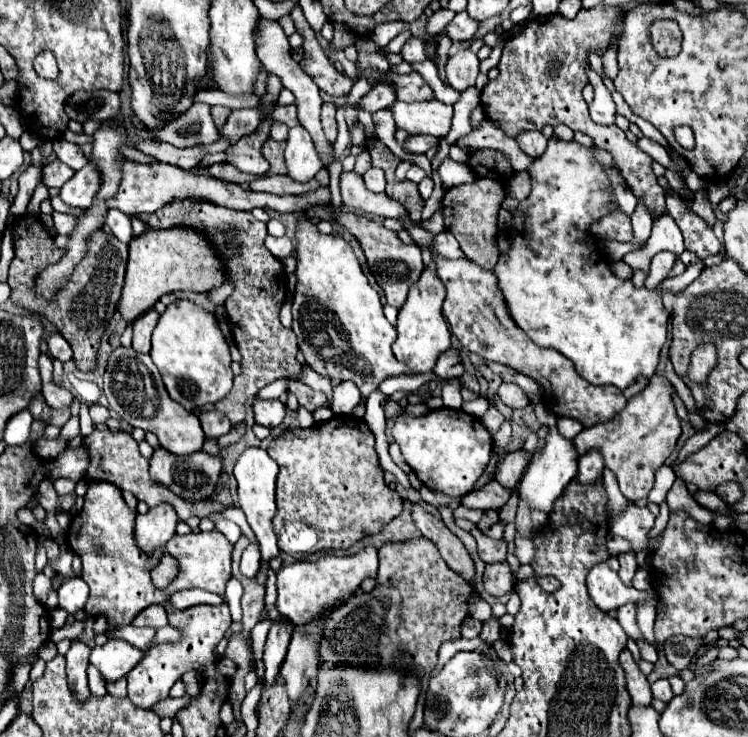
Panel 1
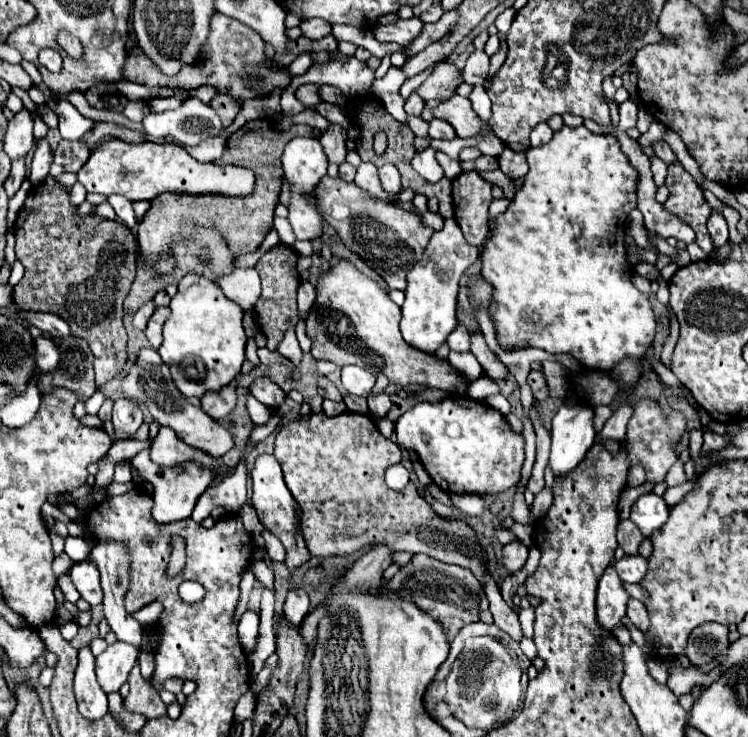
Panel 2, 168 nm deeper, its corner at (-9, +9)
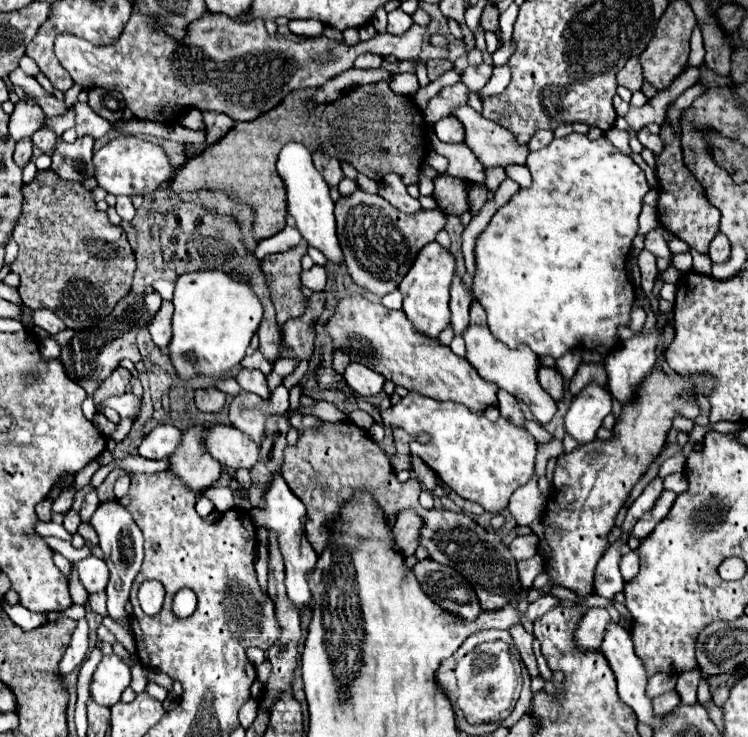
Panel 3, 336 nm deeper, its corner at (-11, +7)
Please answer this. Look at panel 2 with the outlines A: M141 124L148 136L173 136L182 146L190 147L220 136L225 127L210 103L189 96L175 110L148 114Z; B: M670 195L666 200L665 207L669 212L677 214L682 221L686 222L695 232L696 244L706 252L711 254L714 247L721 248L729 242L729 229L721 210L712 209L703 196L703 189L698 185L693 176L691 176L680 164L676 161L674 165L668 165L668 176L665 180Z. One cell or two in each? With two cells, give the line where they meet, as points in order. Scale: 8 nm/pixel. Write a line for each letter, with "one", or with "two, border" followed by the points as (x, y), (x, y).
A: one
B: two, border (713, 209), (707, 217), (706, 228), (714, 246)

